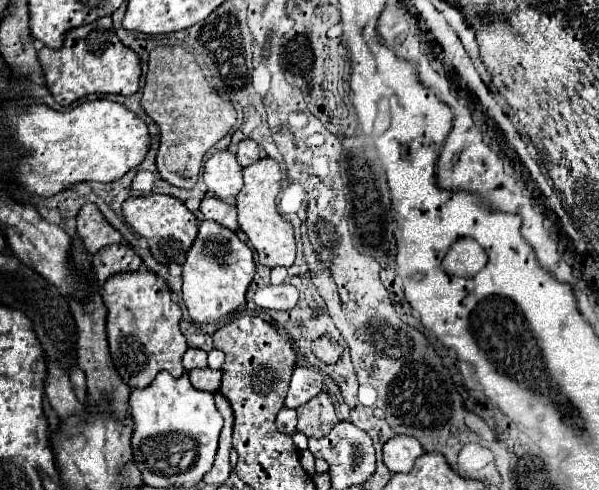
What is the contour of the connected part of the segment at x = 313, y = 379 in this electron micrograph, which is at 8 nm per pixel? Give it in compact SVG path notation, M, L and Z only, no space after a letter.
M296 366L292 372L292 380L290 380L284 406L298 408L300 404L306 404L310 396L316 396L320 390L322 390L322 374L310 368Z

